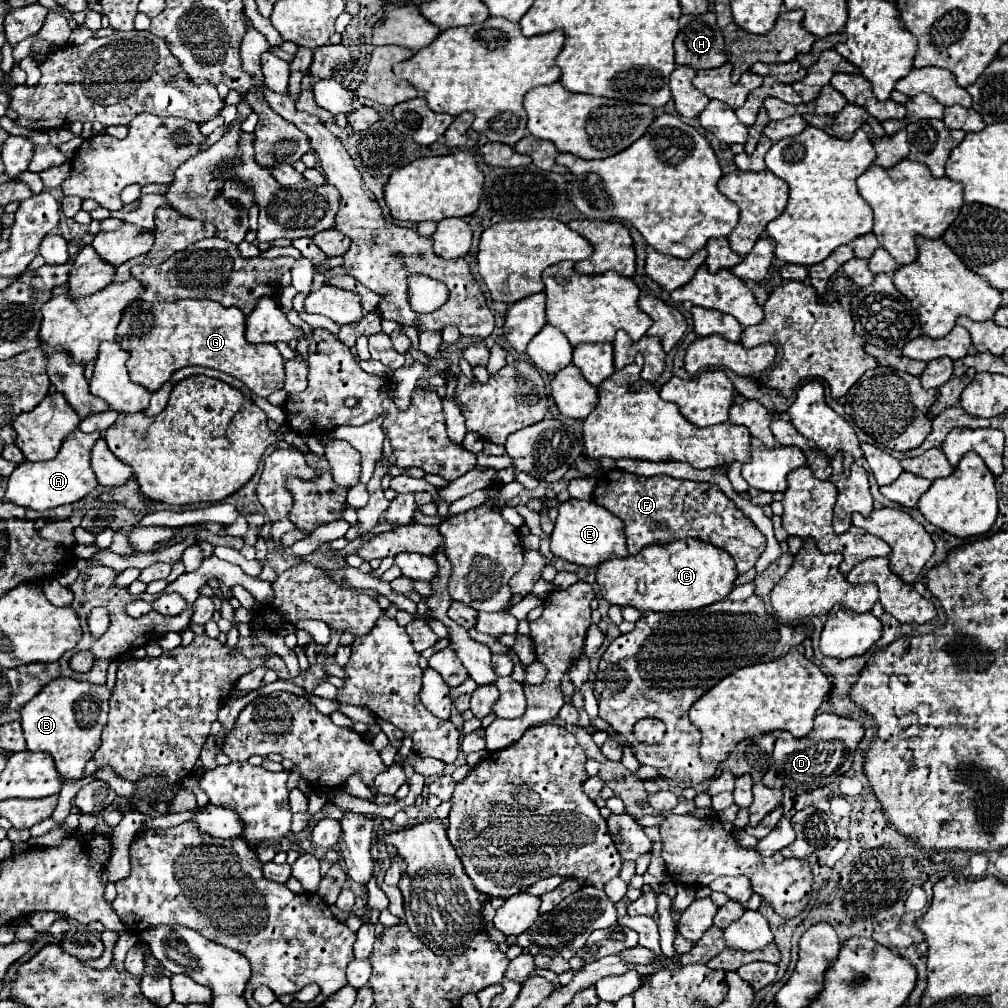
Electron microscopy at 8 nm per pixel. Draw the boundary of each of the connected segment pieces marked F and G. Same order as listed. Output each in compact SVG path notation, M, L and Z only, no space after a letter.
M622 470L604 472L598 480L592 500L624 522L628 552L638 554L652 544L670 544L674 540L698 538L726 550L740 574L754 568L760 554L766 550L764 534L746 518L732 500L728 500L716 484L676 480L672 476L636 476Z
M180 300L180 302L144 302L128 306L124 312L124 318L118 326L118 342L126 346L130 352L128 358L128 372L132 382L142 384L150 392L156 392L162 388L164 382L170 380L172 372L184 368L184 366L206 366L220 372L226 372L238 380L242 380L256 396L268 398L274 390L280 390L284 386L284 362L274 344L248 344L244 338L246 332L246 316L230 306L222 306L214 300Z

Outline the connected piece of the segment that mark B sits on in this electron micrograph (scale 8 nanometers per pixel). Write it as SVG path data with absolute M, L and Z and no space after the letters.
M64 676L52 680L22 708L22 728L28 750L50 752L64 780L80 780L86 762L100 746L100 734L108 722L108 700L110 690L106 684L78 682Z

